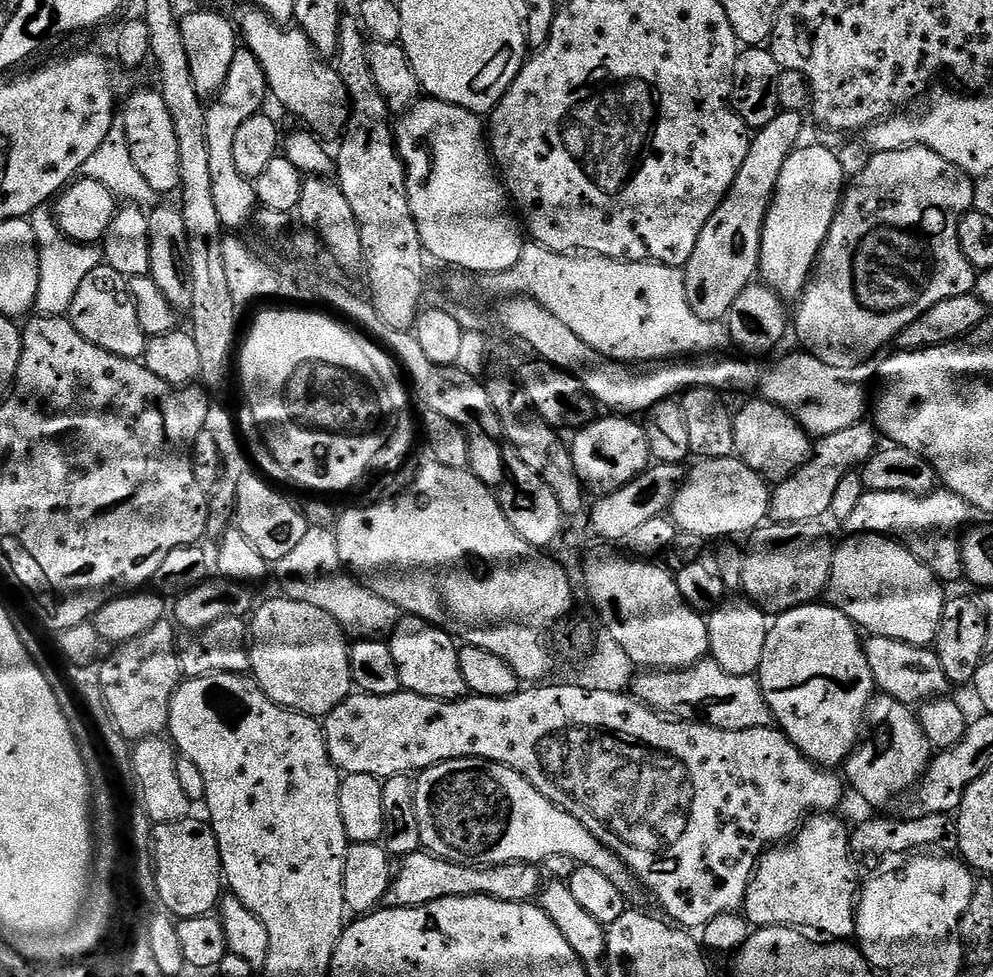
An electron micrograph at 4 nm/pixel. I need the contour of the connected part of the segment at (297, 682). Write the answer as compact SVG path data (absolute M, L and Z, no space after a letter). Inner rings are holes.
M279 599L259 605L251 617L251 675L278 706L323 718L354 692L349 637L326 610L318 610L310 602Z

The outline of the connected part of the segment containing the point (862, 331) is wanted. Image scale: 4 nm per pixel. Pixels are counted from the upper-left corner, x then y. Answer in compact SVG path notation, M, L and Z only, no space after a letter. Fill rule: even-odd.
M914 144L911 148L894 150L893 152L878 152L869 155L868 165L862 170L862 174L851 177L850 183L845 187L844 195L840 197L840 207L836 210L836 217L828 231L826 242L820 251L820 257L812 267L812 274L808 278L808 284L804 287L804 293L798 297L798 303L794 308L794 336L801 340L803 351L811 356L818 357L822 362L830 366L858 366L867 364L873 358L875 352L883 353L887 344L891 345L899 332L906 330L910 322L914 322L930 306L938 306L938 302L946 302L946 298L958 298L958 294L972 292L976 286L977 269L972 267L966 254L962 254L962 246L958 242L958 222L966 213L973 211L976 199L974 198L974 186L972 180L954 162L946 162L942 154L934 154L934 150L924 148L921 144Z

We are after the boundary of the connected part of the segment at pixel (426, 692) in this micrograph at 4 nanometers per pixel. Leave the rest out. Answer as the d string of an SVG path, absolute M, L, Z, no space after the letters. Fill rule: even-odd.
M401 615L387 643L390 654L394 654L394 666L398 666L403 691L422 694L431 700L463 700L469 695L466 678L462 678L457 641L438 625L417 616Z

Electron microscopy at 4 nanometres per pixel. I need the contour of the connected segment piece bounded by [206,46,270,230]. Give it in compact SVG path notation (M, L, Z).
M237 47L223 86L206 108L206 151L210 154L210 191L214 194L214 207L218 210L218 218L222 218L225 229L228 230L246 227L258 208L253 181L238 174L238 166L234 166L234 137L238 135L242 122L246 122L263 109L260 107L269 96L266 74L258 58L254 58L248 48Z

